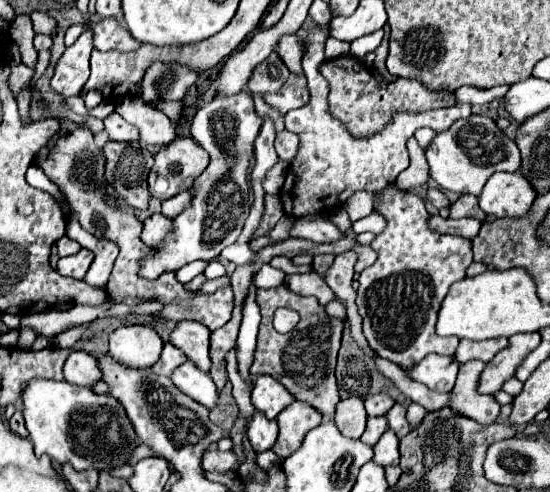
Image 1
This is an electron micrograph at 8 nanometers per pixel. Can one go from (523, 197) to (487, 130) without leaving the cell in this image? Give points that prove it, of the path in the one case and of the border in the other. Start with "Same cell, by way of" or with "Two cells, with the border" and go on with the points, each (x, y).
Two cells, with the border (478, 197), (483, 191), (487, 180), (493, 174), (497, 172), (515, 173), (520, 171)

